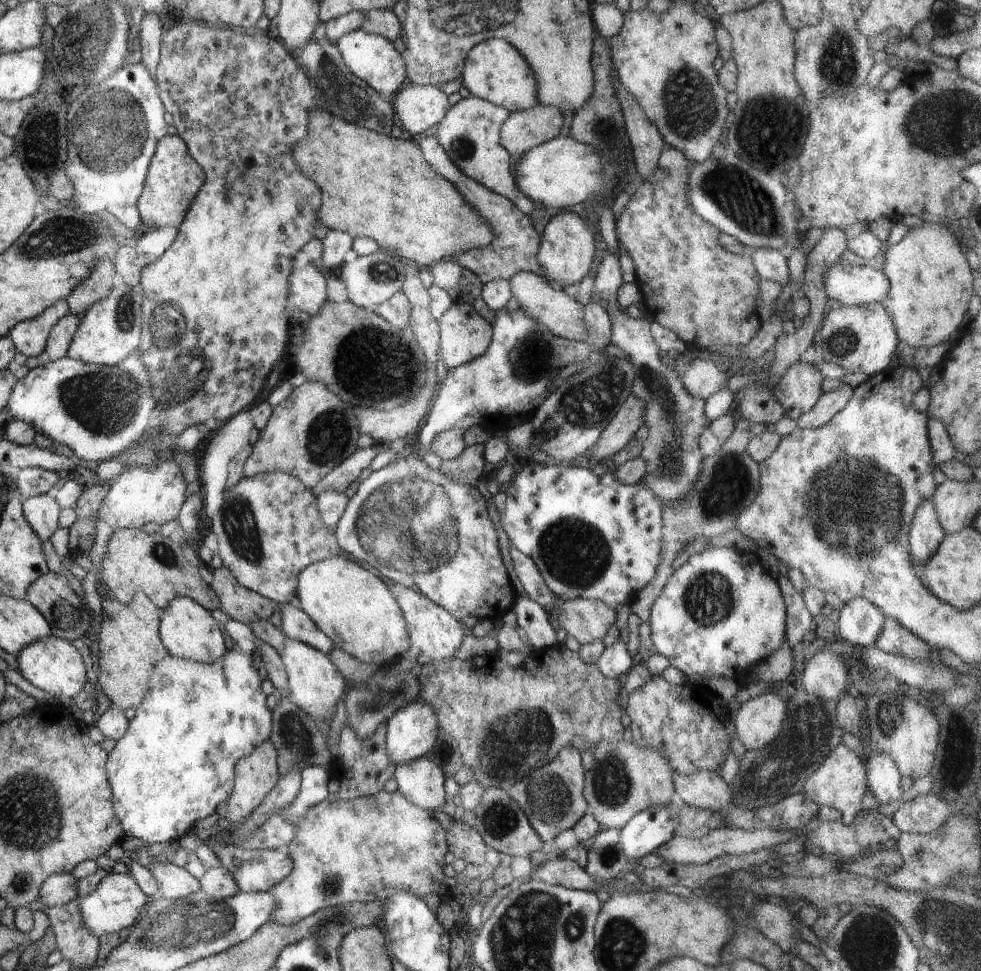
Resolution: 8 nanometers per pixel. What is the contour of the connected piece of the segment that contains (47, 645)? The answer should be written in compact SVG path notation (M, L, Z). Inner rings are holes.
M51 635L47 639L32 643L30 647L20 652L17 658L18 670L22 677L34 687L52 696L67 698L78 694L84 688L84 682L86 682L84 662L80 652L70 644L70 641Z

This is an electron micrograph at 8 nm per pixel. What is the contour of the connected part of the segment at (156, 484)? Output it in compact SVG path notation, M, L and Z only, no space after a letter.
M174 461L162 462L155 468L126 466L122 474L111 484L102 507L97 513L94 545L91 551L88 552L90 564L94 564L92 572L97 575L101 574L102 564L107 557L108 544L116 531L124 528L140 529L151 522L162 526L175 520L187 500L187 492L188 487L183 473Z

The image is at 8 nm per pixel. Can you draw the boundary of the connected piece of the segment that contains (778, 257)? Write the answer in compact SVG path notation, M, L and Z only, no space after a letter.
M756 248L747 253L761 279L776 280L789 288L790 272L787 259L778 250L772 248Z

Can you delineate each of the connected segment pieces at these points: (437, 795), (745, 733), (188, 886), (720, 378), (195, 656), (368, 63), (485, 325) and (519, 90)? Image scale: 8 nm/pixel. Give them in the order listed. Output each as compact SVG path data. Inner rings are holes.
M422 757L406 764L397 766L393 778L397 783L397 791L416 807L428 811L442 810L448 796L445 792L445 775L443 771L430 758Z
M775 692L744 702L733 723L746 751L761 750L773 743L783 728L785 715L786 703Z
M154 860L149 870L158 881L158 896L165 900L186 899L201 891L199 881L186 871L169 861Z
M694 358L680 380L690 396L706 400L728 382L726 371L712 361Z
M180 597L162 612L160 636L164 636L163 645L167 646L172 656L204 664L216 663L226 656L226 646L224 646L224 636L220 632L220 626L202 605L188 597Z
M356 29L340 37L335 45L348 70L383 98L393 99L401 90L401 86L407 82L404 57L396 51L393 42L387 38Z
M468 303L453 304L453 306L444 312L439 321L439 338L442 354L440 358L448 370L467 364L470 360L483 356L488 351L492 342L492 325Z
M485 40L468 52L462 72L465 86L473 97L486 100L506 111L524 111L539 104L536 98L536 78L526 60L506 40Z

